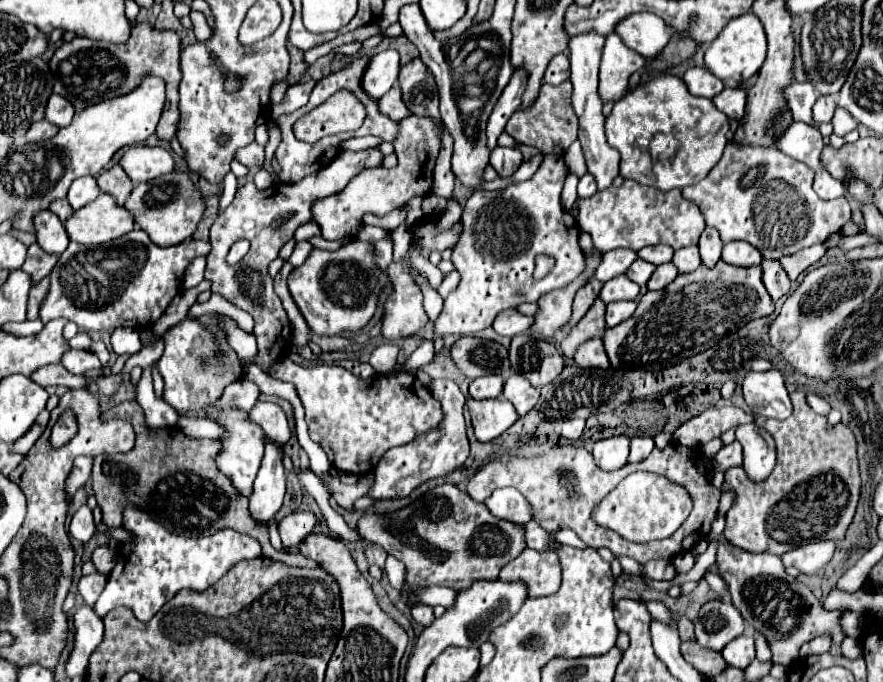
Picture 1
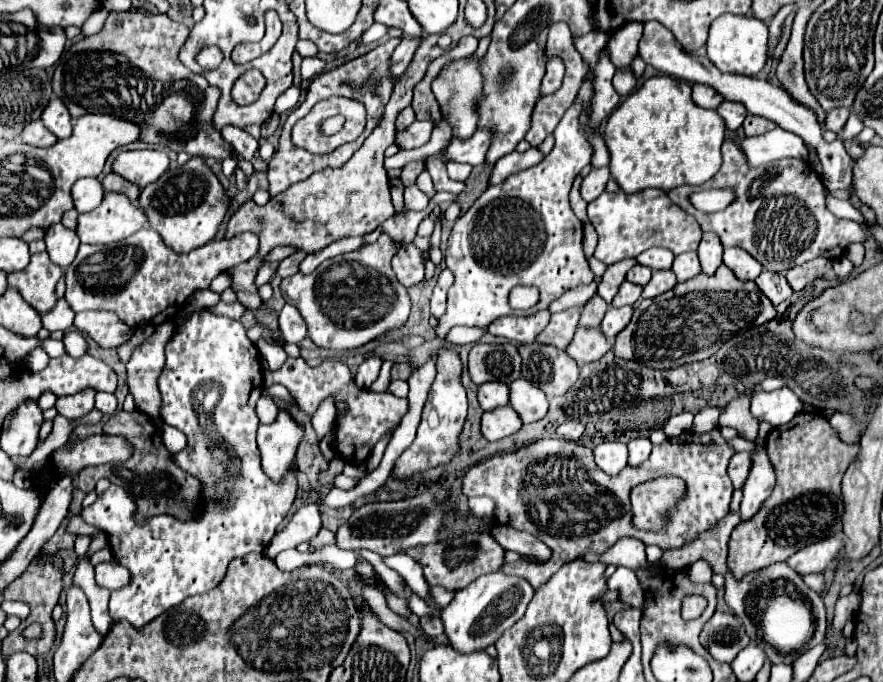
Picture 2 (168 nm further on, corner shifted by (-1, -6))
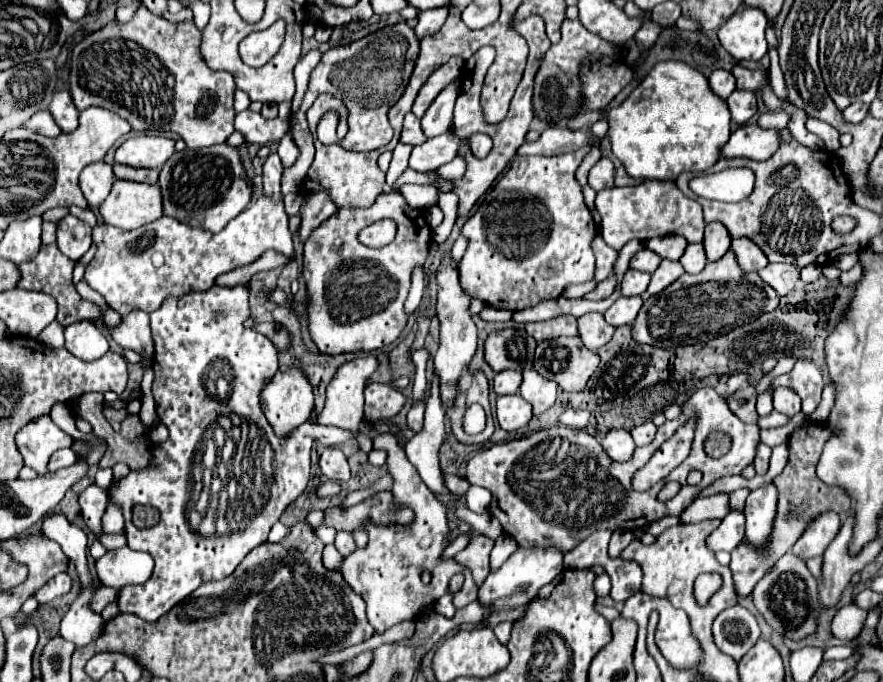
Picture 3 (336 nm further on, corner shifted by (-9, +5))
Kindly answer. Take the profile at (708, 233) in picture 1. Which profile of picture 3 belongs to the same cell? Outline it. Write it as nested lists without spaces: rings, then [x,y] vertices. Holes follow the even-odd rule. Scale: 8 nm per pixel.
[[[712,221],[706,225],[704,247],[708,261],[718,261],[720,257],[724,257],[724,253],[730,249],[730,233],[726,233],[726,227],[722,223]]]

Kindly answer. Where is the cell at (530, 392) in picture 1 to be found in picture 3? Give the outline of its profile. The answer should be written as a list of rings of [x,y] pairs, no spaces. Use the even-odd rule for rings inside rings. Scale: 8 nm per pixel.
[[[534,369],[524,371],[520,395],[534,407],[536,417],[554,405],[556,393],[558,393],[558,385],[554,385],[554,381],[544,379]]]

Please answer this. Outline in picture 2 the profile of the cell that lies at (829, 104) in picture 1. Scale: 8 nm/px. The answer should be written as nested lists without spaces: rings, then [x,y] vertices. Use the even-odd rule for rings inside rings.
[[[836,108],[836,110],[828,112],[828,116],[826,116],[826,128],[836,132],[836,134],[840,134],[844,124],[846,124],[846,120],[848,120],[848,116],[850,116],[850,110],[846,110],[846,108]]]

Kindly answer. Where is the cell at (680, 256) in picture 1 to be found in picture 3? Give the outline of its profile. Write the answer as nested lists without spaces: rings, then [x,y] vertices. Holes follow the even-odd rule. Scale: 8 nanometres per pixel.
[[[692,243],[686,247],[684,255],[680,257],[682,267],[686,269],[686,273],[700,273],[706,267],[706,253],[704,253],[704,245],[702,243]]]

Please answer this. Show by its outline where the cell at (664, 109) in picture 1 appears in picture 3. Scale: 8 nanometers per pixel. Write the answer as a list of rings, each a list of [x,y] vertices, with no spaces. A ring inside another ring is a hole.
[[[660,61],[624,103],[608,113],[608,137],[614,155],[624,163],[630,177],[674,181],[684,171],[702,173],[718,163],[722,145],[730,137],[730,111],[726,101],[712,93],[708,79],[698,69],[682,61]]]

